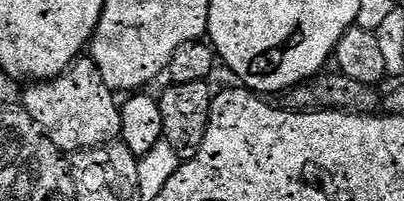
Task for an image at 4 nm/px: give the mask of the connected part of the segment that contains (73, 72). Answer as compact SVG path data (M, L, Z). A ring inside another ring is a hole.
M80 58L60 76L32 83L28 88L31 89L21 99L22 107L26 108L33 122L40 124L45 134L53 138L53 146L63 153L83 152L122 137L120 101L116 93L105 86L105 78L101 78L101 70L97 70L94 60Z

